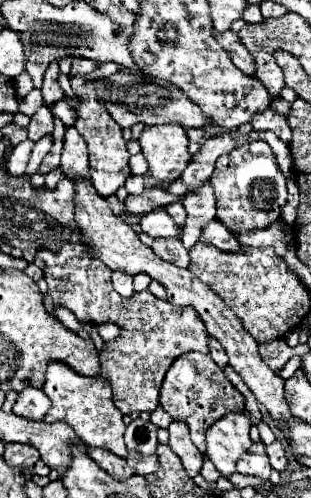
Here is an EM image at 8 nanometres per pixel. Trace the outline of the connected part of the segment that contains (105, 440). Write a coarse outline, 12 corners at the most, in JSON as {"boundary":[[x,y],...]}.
{"boundary":[[49,362],[43,418],[123,458],[111,382]]}

